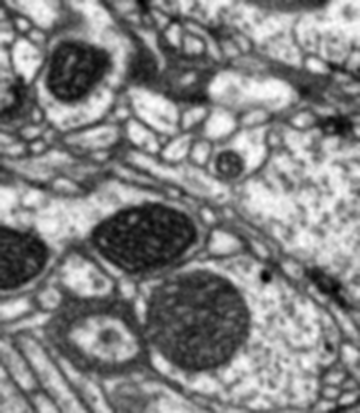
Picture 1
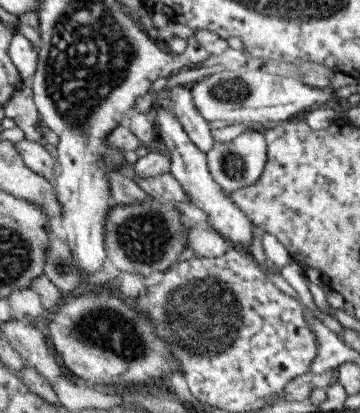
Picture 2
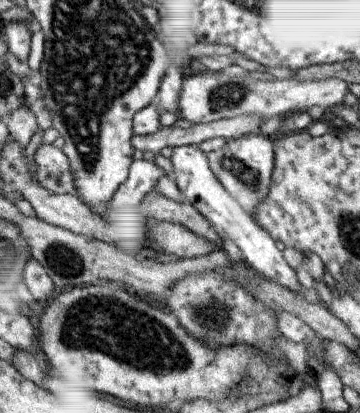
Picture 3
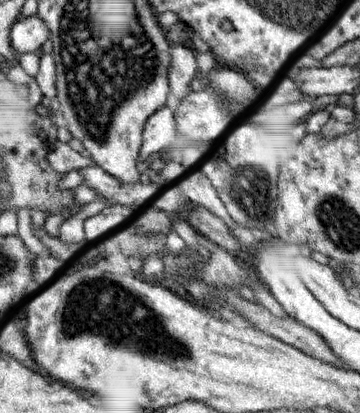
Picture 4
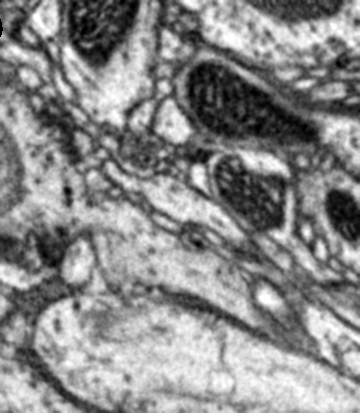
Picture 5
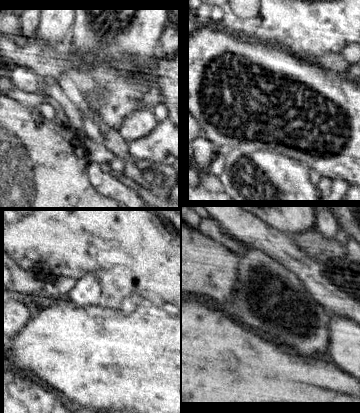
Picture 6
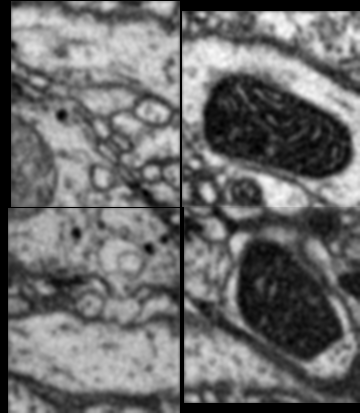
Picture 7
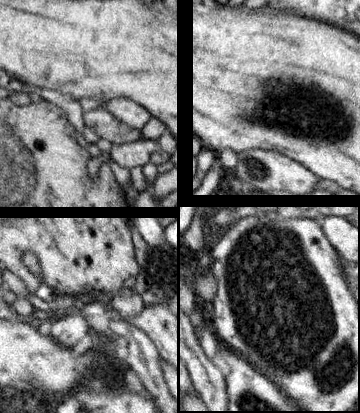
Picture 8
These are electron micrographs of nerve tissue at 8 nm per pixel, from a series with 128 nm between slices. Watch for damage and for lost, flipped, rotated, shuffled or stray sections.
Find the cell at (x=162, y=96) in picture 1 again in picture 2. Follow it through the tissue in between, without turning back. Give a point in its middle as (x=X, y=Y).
(x=189, y=166)

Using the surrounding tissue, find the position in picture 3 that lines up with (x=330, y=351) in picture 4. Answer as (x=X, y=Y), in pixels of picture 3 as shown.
(x=330, y=355)

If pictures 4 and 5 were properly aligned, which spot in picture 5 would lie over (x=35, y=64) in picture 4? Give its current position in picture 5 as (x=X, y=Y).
(x=34, y=54)

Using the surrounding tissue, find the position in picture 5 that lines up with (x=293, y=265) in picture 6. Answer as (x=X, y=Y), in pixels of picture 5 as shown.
(x=292, y=277)

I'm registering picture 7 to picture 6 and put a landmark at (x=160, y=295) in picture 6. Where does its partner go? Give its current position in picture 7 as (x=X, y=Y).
(x=164, y=292)

